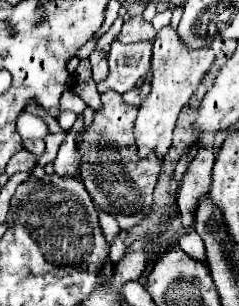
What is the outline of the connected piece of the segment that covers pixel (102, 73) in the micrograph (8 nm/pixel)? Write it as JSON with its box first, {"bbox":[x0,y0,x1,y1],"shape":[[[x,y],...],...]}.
{"bbox":[89,50,108,83],"shape":[[[94,50],[89,57],[94,70],[94,80],[96,83],[102,82],[108,76],[108,52],[106,50]]]}

